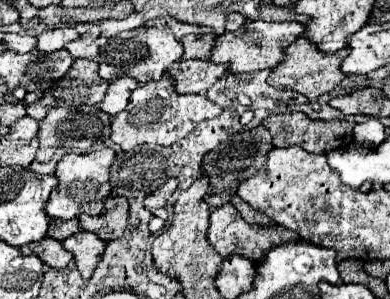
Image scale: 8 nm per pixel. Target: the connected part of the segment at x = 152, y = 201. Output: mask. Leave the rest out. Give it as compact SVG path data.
M171 178L167 180L163 186L159 186L155 192L151 192L147 198L145 198L145 208L153 214L153 216L159 216L163 220L167 220L167 210L165 210L165 204L169 200L169 196L177 190L177 180Z

